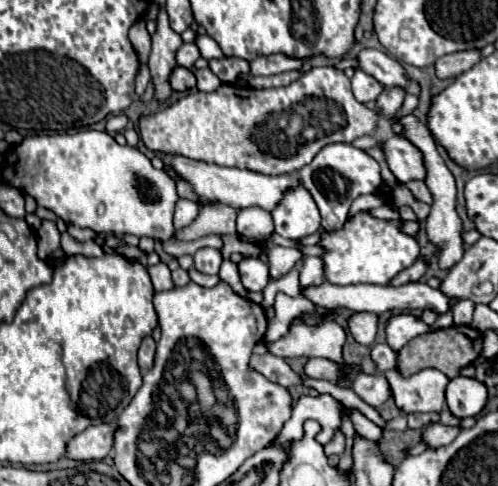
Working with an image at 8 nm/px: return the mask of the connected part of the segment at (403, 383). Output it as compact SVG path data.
M397 369L385 371L393 389L395 403L405 413L431 413L445 407L445 387L449 379L437 369L423 369L411 377L403 377Z

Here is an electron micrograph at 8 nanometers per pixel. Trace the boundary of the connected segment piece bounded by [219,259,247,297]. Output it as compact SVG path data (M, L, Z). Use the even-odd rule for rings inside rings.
M229 259L223 261L219 277L221 277L223 281L227 281L227 283L229 283L229 285L231 285L231 287L241 295L241 297L247 295L247 289L241 285L241 281L239 281L239 271L237 271L237 265L235 265L233 261L229 261Z

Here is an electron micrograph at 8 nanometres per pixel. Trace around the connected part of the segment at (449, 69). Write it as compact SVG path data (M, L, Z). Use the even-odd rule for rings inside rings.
M467 49L467 51L457 51L457 53L443 55L435 63L437 77L439 79L453 79L459 73L465 73L467 69L471 69L479 59L481 59L481 51L479 49Z

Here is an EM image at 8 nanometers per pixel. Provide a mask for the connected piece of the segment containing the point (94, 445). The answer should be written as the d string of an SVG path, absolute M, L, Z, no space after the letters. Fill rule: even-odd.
M99 423L75 435L67 445L67 457L79 461L101 461L113 449L115 423Z

